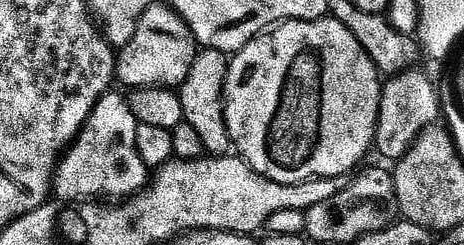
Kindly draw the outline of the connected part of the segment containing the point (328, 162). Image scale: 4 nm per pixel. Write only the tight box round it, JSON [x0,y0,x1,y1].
[226,17,384,183]

